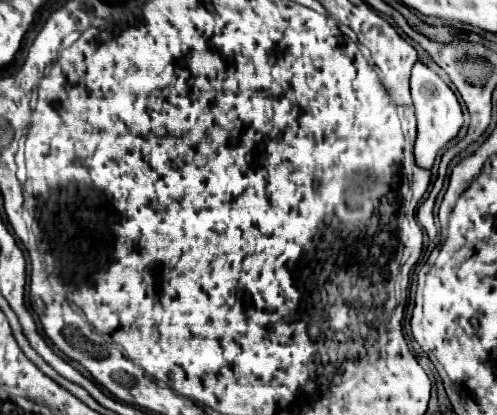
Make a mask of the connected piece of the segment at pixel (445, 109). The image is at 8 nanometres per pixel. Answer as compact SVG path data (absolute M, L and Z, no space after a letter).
M416 62L412 68L410 88L412 88L414 106L416 106L416 118L418 118L418 138L416 138L416 146L414 146L414 156L416 156L416 164L420 168L430 170L438 152L452 138L458 136L458 132L464 124L464 116L462 116L462 108L460 108L456 94L444 84L444 80L436 72L432 72L422 62Z

